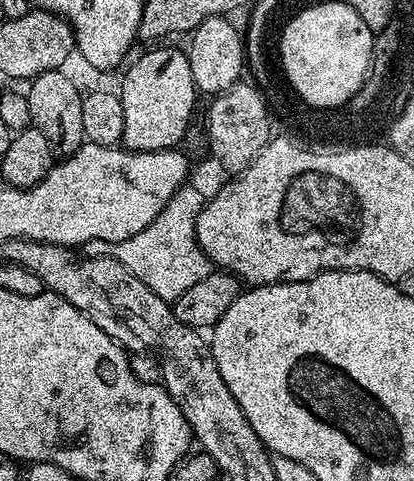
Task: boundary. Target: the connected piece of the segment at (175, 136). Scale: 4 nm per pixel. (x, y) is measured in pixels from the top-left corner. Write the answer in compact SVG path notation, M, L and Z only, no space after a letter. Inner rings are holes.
M160 47L145 48L138 63L125 68L122 73L119 94L125 120L122 145L136 153L177 148L192 121L192 112L196 109L198 90L194 75L190 75L187 52L183 48L156 48Z

